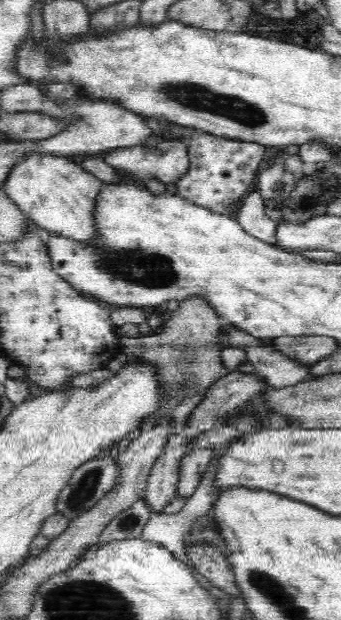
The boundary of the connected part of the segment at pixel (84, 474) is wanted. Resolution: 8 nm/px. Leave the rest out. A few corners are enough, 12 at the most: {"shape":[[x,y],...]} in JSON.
{"shape":[[114,456],[74,472],[57,513],[74,520],[113,487]]}

